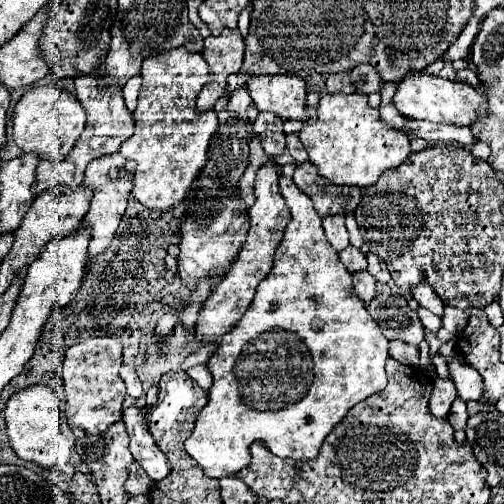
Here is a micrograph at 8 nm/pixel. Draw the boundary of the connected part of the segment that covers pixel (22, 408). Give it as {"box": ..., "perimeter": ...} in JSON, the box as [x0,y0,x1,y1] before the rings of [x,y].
{"box":[4,386,72,470],"perimeter":[[[30,386],[26,390],[16,392],[4,410],[8,440],[18,458],[34,462],[44,470],[54,470],[56,466],[68,462],[72,452],[72,442],[60,432],[60,424],[64,420],[66,404],[50,386]]]}

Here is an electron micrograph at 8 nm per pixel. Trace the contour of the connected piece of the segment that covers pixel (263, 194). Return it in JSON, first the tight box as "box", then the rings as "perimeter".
{"box":[198,162,290,336],"perimeter":[[[274,162],[262,166],[262,170],[258,170],[256,174],[256,204],[248,210],[250,216],[250,230],[248,230],[248,238],[244,248],[238,252],[238,258],[234,260],[230,272],[224,276],[224,280],[220,282],[220,286],[214,290],[212,298],[202,306],[202,312],[198,316],[198,336],[220,336],[226,334],[246,312],[246,308],[250,306],[254,294],[256,294],[256,286],[268,276],[270,268],[272,268],[272,260],[274,260],[274,252],[284,236],[284,230],[290,222],[290,210],[286,208],[286,202],[282,200],[280,188],[278,188],[278,166]]]}

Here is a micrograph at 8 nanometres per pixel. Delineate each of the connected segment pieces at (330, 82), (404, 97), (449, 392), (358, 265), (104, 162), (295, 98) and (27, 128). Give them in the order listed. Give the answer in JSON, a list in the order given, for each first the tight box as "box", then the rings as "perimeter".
[{"box":[326,72,354,94],"perimeter":[[[340,72],[340,74],[330,74],[328,80],[326,80],[326,90],[336,94],[336,92],[342,92],[342,94],[350,94],[354,92],[354,84],[348,76],[348,72]]]},{"box":[394,72,488,126],"perimeter":[[[414,72],[414,74],[406,74],[406,78],[402,82],[398,82],[394,106],[406,118],[456,124],[456,126],[472,126],[478,120],[478,116],[488,110],[488,98],[480,90],[476,90],[464,82],[450,82],[440,76]]]},{"box":[430,378,458,416],"perimeter":[[[434,378],[432,386],[434,386],[434,392],[430,400],[430,412],[434,412],[434,416],[448,416],[450,406],[458,396],[454,382],[448,378]]]},{"box":[340,248,366,272],"perimeter":[[[344,248],[340,252],[340,260],[344,262],[344,266],[350,270],[350,272],[356,272],[356,270],[364,270],[366,268],[366,256],[358,250],[358,248]]]},{"box":[82,154,132,264],"perimeter":[[[110,154],[110,156],[104,156],[104,158],[92,160],[88,164],[88,168],[86,168],[84,184],[88,188],[92,188],[92,192],[94,192],[92,202],[90,202],[90,210],[82,220],[82,226],[90,228],[90,246],[88,246],[88,262],[90,264],[110,246],[110,240],[114,238],[116,228],[118,228],[118,224],[120,224],[120,220],[122,220],[124,212],[126,212],[126,202],[128,202],[128,196],[132,192],[132,176],[118,176],[116,180],[108,178],[108,172],[116,170],[116,168],[122,170],[124,162],[126,160],[120,160],[120,156]]]},{"box":[248,76,306,120],"perimeter":[[[254,76],[248,80],[248,92],[258,106],[258,110],[268,110],[280,116],[282,120],[306,120],[306,84],[298,76]]]},{"box":[12,84,86,160],"perimeter":[[[50,84],[26,92],[14,108],[12,122],[14,142],[22,152],[34,152],[38,158],[48,160],[64,160],[84,130],[86,114],[70,92],[64,92]]]}]

